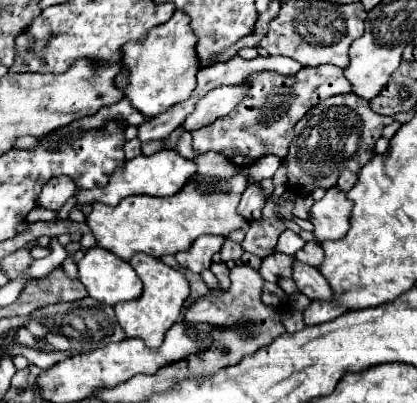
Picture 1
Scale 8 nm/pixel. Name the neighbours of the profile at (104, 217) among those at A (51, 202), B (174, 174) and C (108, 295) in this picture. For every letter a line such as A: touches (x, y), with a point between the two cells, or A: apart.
A: apart
B: touches (145, 194)
C: touches (113, 253)

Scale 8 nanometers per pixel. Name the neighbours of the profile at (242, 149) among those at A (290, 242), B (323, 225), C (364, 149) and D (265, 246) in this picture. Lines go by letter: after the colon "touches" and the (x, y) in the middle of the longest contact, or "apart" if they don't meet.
A: apart
B: apart
C: touches (306, 112)
D: apart

